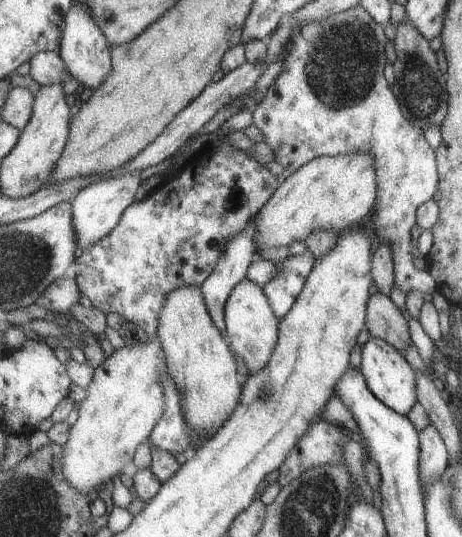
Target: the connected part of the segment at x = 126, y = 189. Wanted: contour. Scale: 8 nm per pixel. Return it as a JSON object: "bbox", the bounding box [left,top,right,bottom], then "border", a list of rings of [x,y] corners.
{"bbox":[73,171,145,251],"border":[[[143,171],[125,173],[115,179],[97,181],[91,187],[83,189],[77,197],[73,197],[73,215],[75,215],[75,227],[79,233],[81,251],[91,249],[97,241],[101,241],[103,237],[107,237],[109,233],[115,231],[115,227],[123,221],[123,215],[127,213],[127,209],[137,201],[137,195],[139,195],[139,189],[143,187],[143,181],[145,181]]]}

